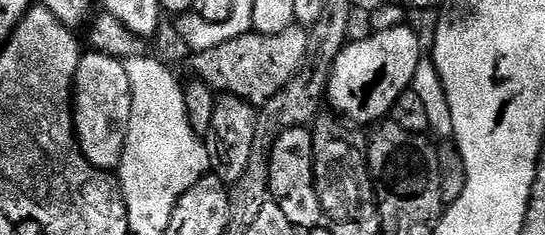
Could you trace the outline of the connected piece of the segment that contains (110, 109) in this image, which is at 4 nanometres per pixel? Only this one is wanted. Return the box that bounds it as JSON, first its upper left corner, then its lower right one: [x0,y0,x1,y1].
[75,49,131,172]

